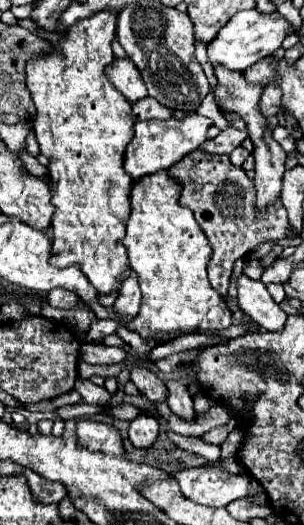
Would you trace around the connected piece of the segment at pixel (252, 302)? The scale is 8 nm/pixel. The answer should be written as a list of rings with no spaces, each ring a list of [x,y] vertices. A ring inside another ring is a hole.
[[[239,277],[239,307],[251,317],[259,327],[267,331],[281,331],[287,321],[287,313],[271,299],[267,287],[261,281],[251,281],[249,277]]]

